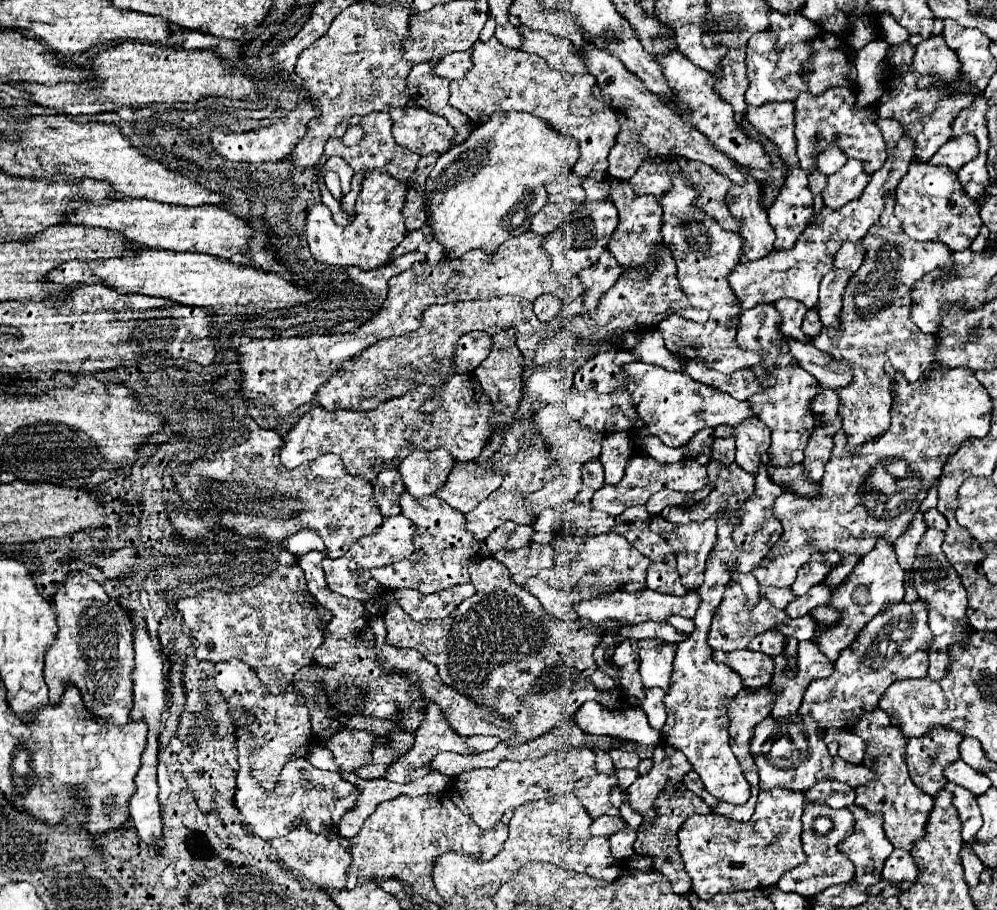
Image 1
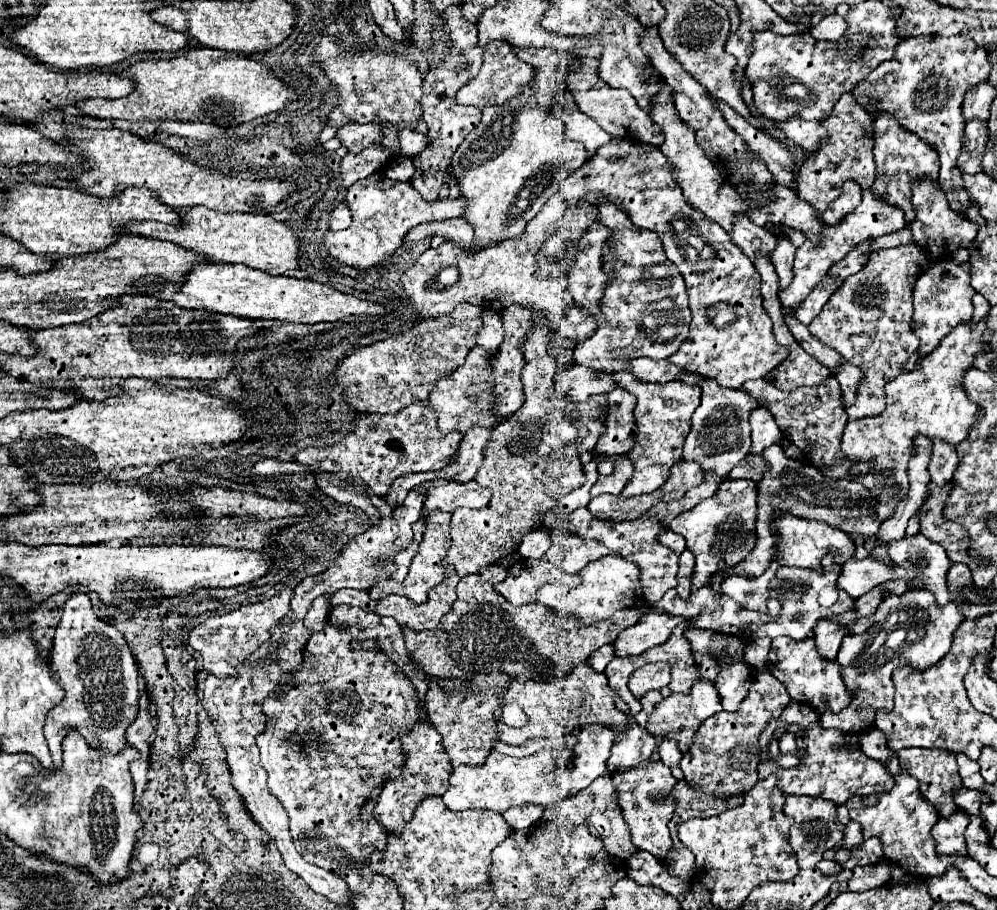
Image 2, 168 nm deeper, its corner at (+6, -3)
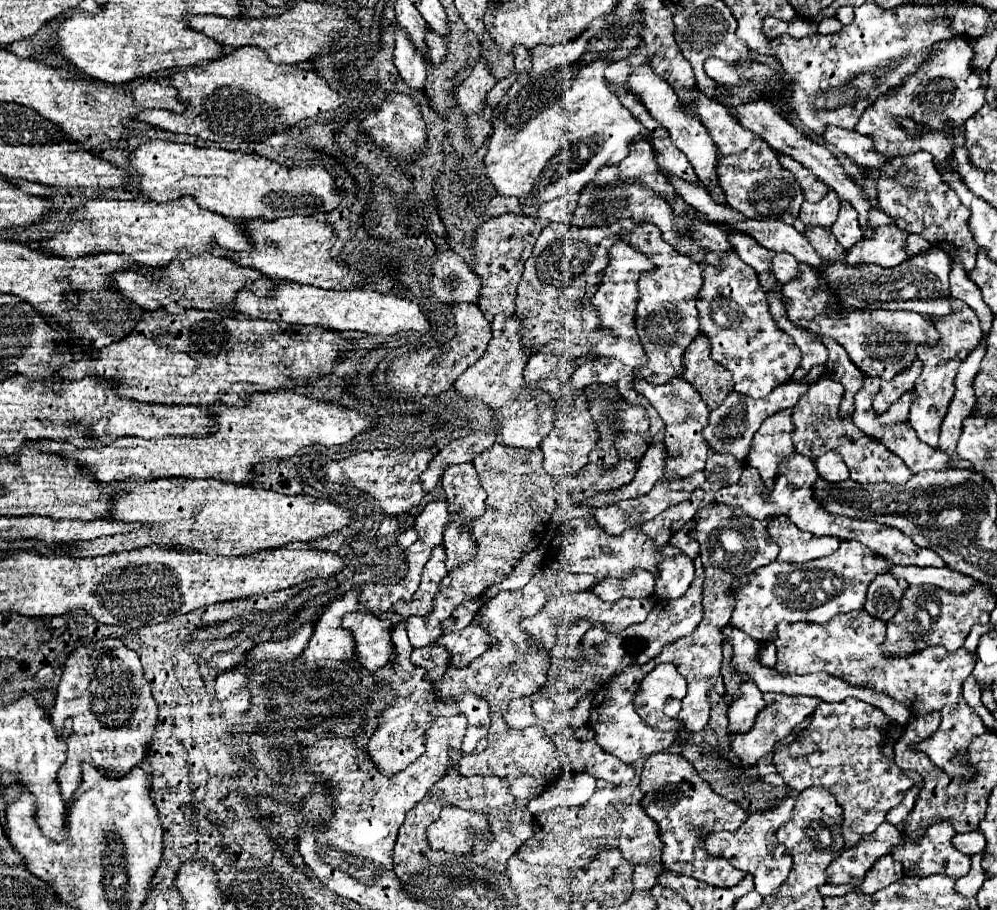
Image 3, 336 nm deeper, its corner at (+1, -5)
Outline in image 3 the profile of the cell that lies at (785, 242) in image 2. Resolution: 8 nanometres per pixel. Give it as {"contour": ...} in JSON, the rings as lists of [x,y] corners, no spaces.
{"contour":[[[801,265],[801,279],[783,285],[783,295],[791,299],[791,307],[787,307],[787,315],[793,323],[799,323],[799,327],[807,327],[807,331],[815,331],[823,337],[835,339],[851,355],[851,361],[869,377],[883,377],[891,381],[899,371],[905,371],[907,367],[913,365],[913,361],[917,359],[917,351],[915,351],[917,345],[933,347],[941,339],[933,321],[923,315],[915,315],[909,311],[843,309],[827,289],[821,289],[817,271],[807,265]]]}

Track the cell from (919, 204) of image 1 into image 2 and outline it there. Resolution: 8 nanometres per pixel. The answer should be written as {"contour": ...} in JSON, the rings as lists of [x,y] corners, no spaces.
{"contour":[[[930,177],[916,179],[912,185],[912,205],[916,211],[916,219],[908,223],[908,229],[912,231],[914,241],[928,253],[938,257],[948,257],[958,249],[968,249],[970,243],[974,241],[980,225],[970,221],[962,211],[950,209],[950,203],[946,199],[946,193],[940,181],[934,181]]]}

